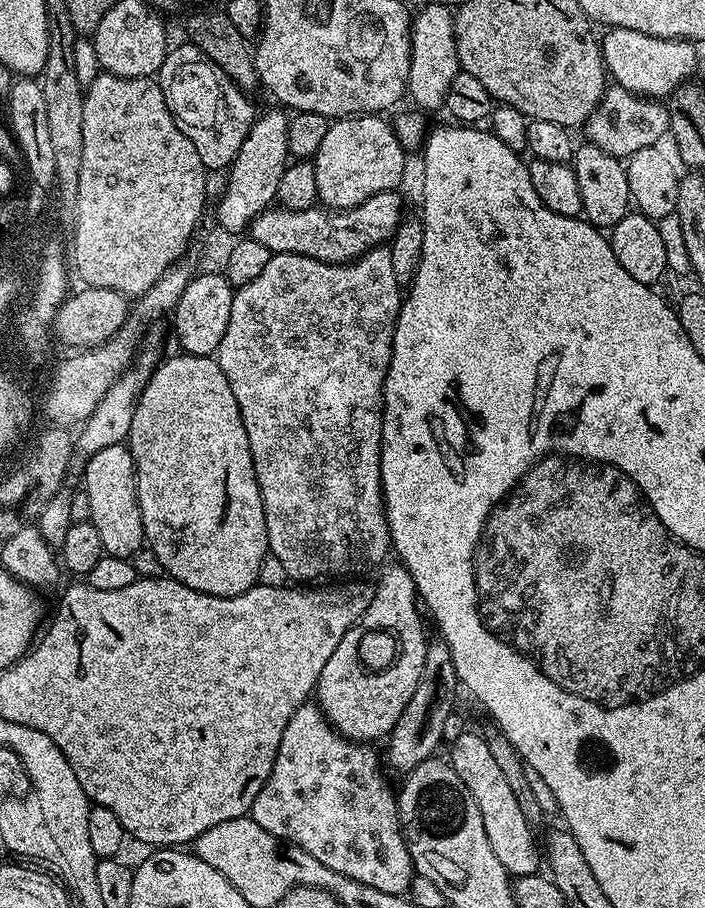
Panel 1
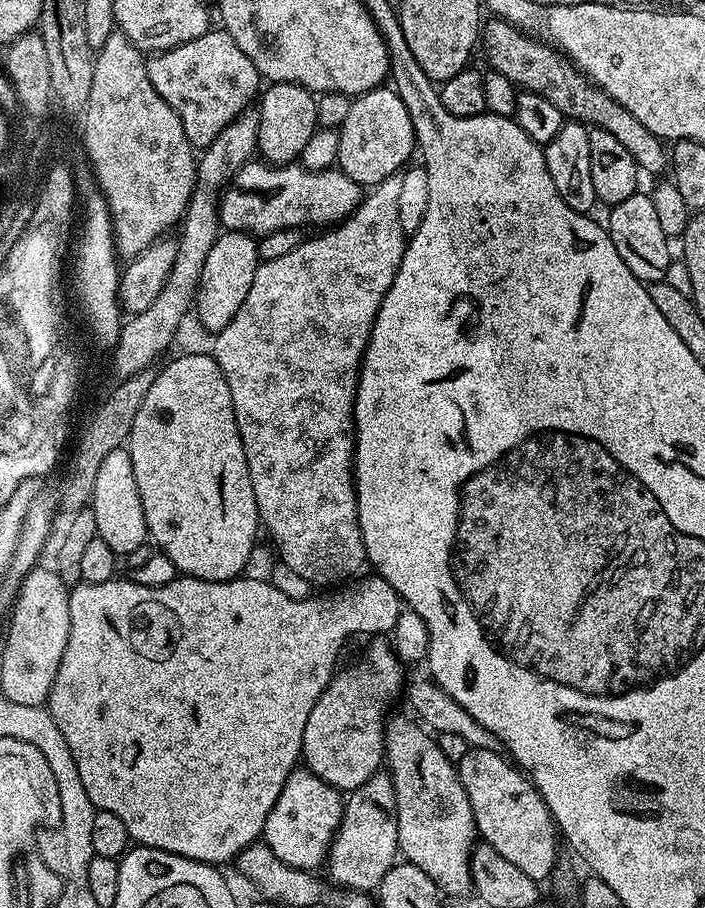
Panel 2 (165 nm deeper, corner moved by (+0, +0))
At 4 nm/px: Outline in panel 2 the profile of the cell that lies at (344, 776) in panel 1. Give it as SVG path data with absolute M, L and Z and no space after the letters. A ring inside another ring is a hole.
M298 766L286 778L278 802L266 814L266 826L262 837L263 843L286 866L305 870L316 870L328 859L328 848L340 825L344 813L344 800L339 788L331 788L322 778L318 778L309 768Z

